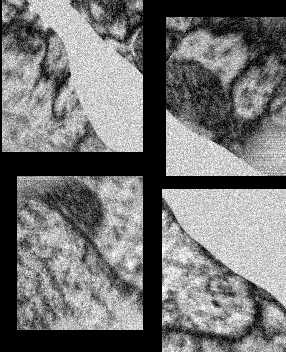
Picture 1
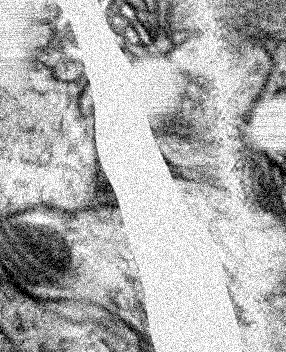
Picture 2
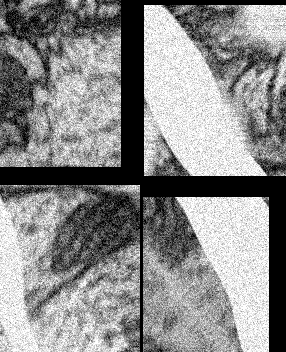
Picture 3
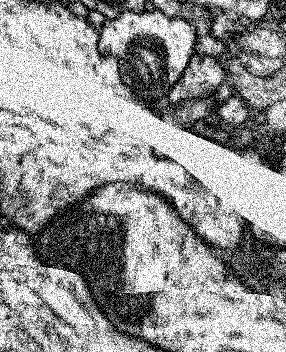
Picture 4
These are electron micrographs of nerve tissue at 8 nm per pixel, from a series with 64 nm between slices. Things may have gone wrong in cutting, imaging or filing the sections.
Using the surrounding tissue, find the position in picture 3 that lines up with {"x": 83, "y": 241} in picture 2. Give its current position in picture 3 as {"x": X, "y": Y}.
{"x": 64, "y": 221}

